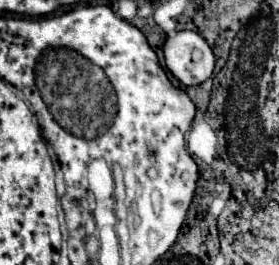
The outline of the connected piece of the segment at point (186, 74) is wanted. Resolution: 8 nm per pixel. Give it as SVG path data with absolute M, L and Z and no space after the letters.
M177 31L165 37L163 55L167 69L183 85L199 85L213 73L215 55L207 41L195 31Z

